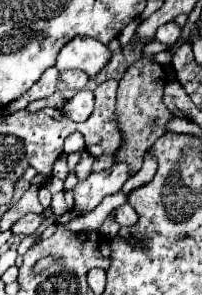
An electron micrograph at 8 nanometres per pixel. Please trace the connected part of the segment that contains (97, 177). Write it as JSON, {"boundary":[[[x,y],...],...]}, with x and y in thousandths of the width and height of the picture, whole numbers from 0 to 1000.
{"boundary":[[[569,553],[540,573],[450,586],[431,607],[371,627],[371,708],[401,715],[470,708],[530,661],[579,654],[639,600],[649,573],[629,566],[629,553]]]}

